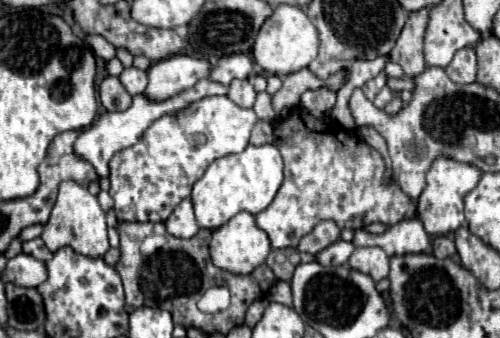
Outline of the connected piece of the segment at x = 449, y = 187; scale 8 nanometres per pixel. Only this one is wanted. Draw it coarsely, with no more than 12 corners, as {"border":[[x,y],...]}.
{"border":[[440,156],[426,176],[418,216],[428,234],[464,226],[464,196],[480,168]]}

